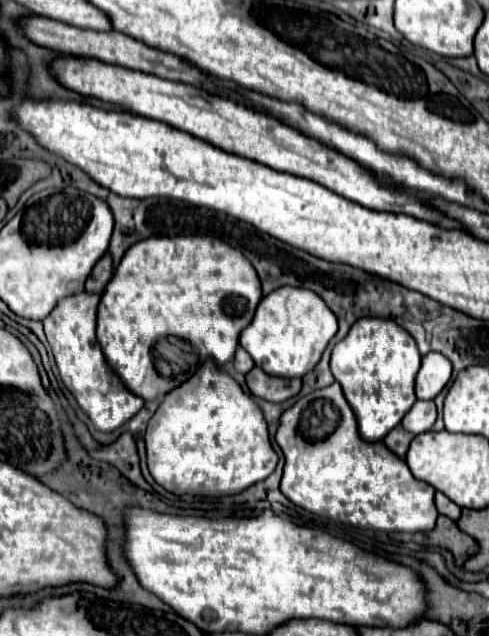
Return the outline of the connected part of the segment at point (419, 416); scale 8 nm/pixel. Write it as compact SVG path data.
M417 400L413 404L413 408L405 414L403 418L403 428L407 428L411 434L421 434L431 430L431 426L435 424L437 418L437 410L435 410L435 402L433 400Z

